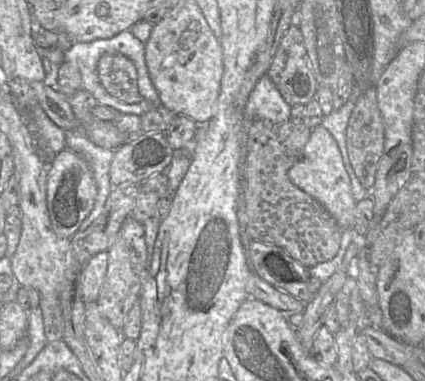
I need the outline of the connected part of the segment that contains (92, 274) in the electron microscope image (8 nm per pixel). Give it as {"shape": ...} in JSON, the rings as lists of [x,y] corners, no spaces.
{"shape":[[[107,252],[94,255],[78,274],[79,294],[84,303],[96,302],[108,266]]]}

